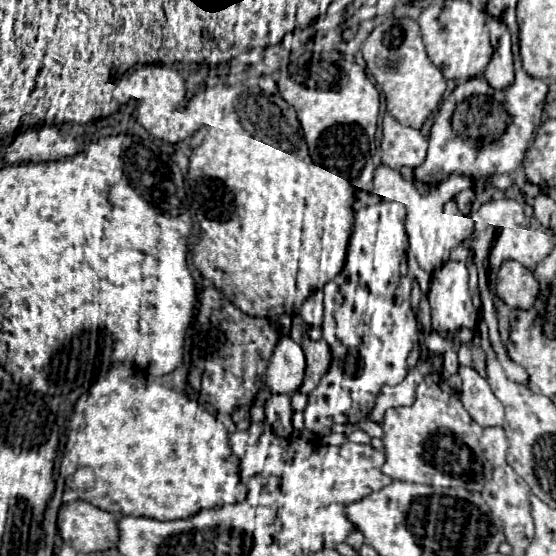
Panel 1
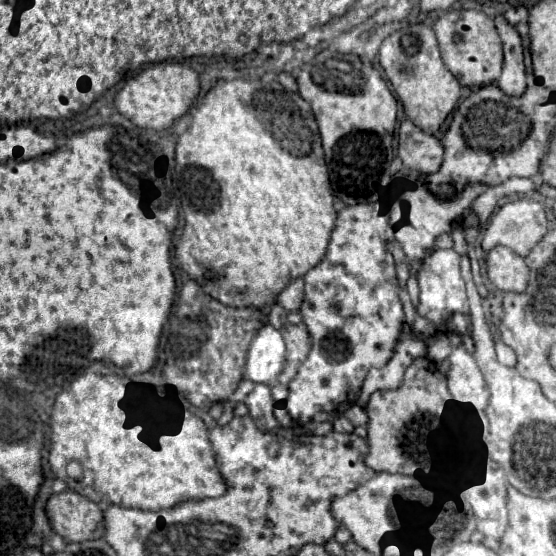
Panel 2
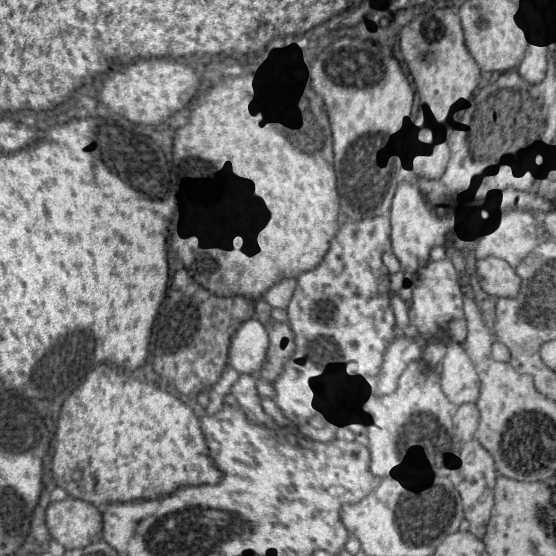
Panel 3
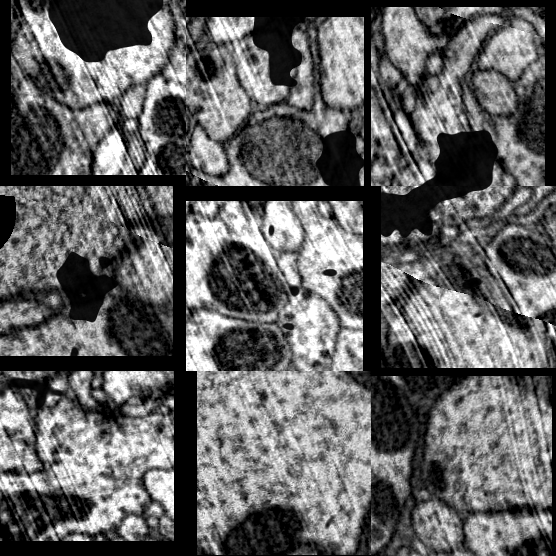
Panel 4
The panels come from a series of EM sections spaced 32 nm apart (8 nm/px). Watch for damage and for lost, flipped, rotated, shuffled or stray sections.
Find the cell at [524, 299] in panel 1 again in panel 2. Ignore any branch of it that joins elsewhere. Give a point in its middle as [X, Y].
[506, 270]

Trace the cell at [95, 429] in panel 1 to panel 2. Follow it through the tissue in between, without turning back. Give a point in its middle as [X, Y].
[140, 449]

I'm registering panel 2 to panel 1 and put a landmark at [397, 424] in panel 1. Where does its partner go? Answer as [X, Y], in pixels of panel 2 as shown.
[383, 411]

